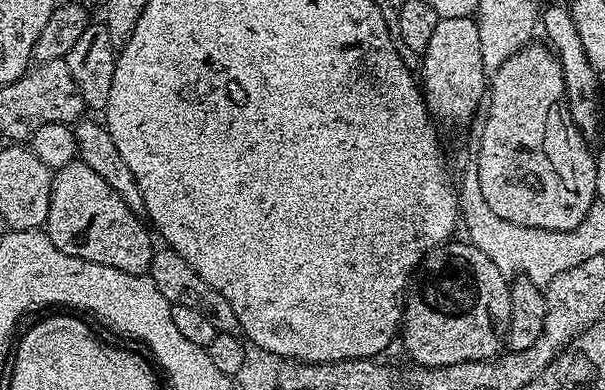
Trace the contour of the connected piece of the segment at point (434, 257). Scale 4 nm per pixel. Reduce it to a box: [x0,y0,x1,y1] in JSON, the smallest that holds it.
[400,241,510,368]

